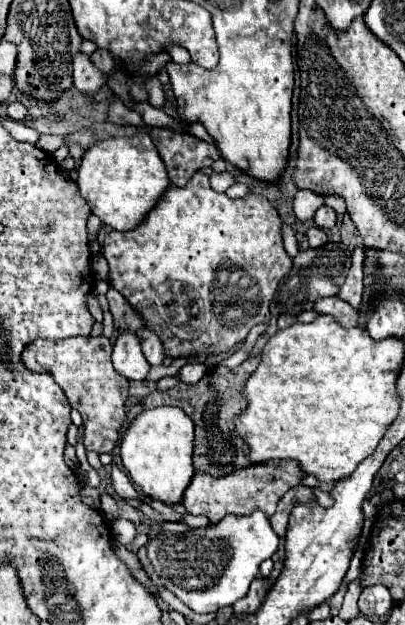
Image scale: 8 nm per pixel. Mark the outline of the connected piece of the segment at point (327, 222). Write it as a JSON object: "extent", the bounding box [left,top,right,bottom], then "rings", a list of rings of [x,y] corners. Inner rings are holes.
{"extent":[313,205,335,229],"rings":[[[323,205],[323,207],[317,209],[313,221],[315,221],[317,227],[321,227],[321,229],[331,229],[331,227],[335,225],[335,211],[333,211],[331,207]]]}

